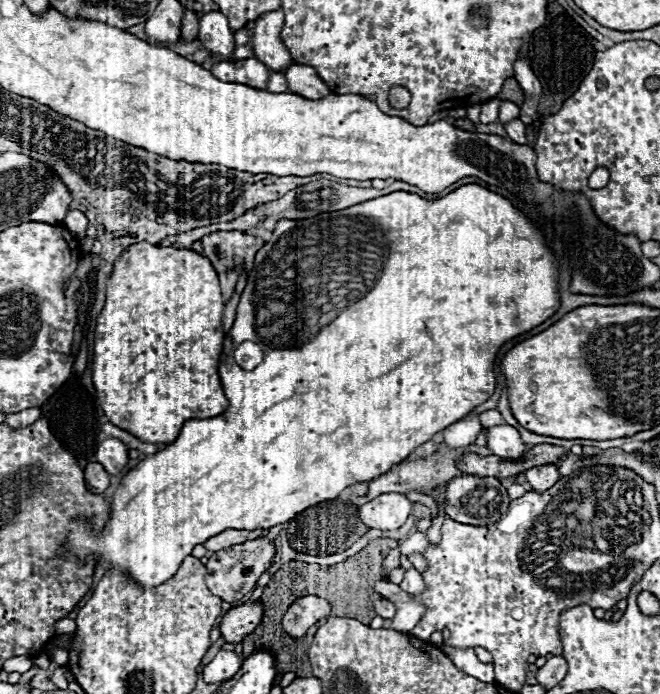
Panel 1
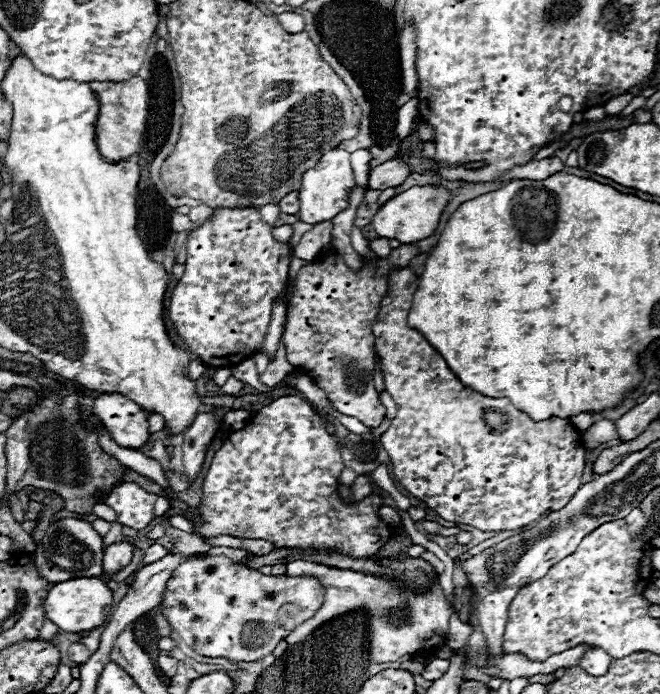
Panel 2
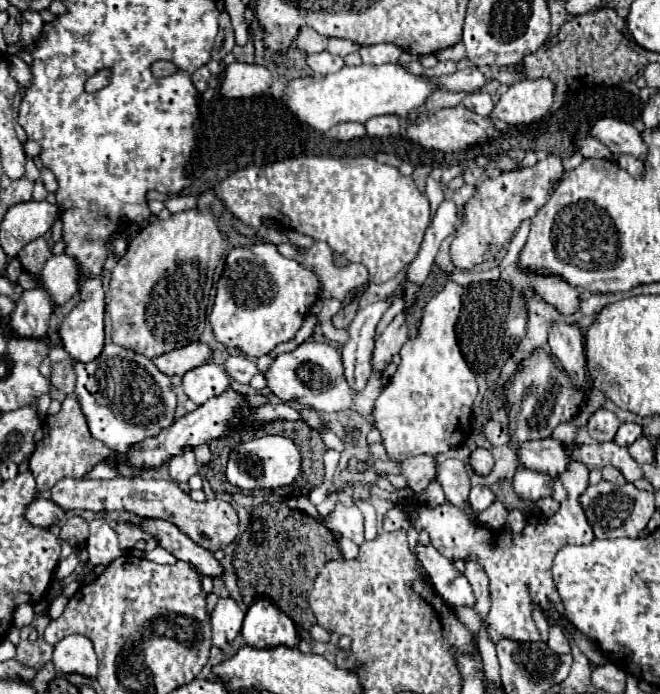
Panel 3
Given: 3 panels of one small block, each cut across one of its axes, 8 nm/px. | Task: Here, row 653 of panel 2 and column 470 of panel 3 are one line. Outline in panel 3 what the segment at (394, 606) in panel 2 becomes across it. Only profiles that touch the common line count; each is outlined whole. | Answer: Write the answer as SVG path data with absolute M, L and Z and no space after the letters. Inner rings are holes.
M446 282L444 290L432 296L432 300L424 306L418 338L408 340L402 346L400 350L402 362L398 364L398 370L392 376L392 380L384 386L382 394L376 398L374 412L372 412L374 426L382 434L382 444L386 446L390 460L406 460L420 454L436 456L436 454L448 452L460 446L466 440L464 434L472 428L470 418L472 418L472 404L478 394L478 384L476 384L474 372L468 368L460 352L456 332L454 332L454 324L458 320L460 308L462 308L462 286L454 282Z

